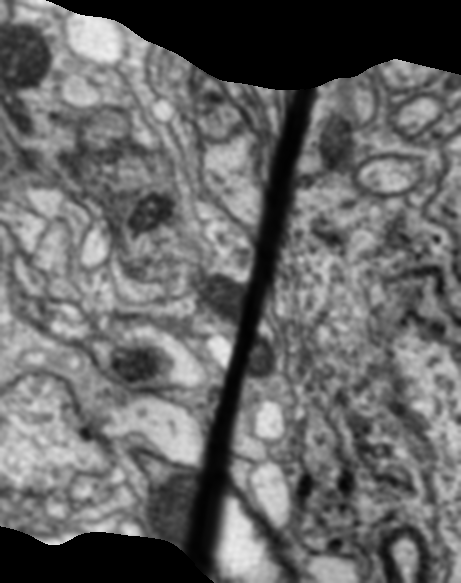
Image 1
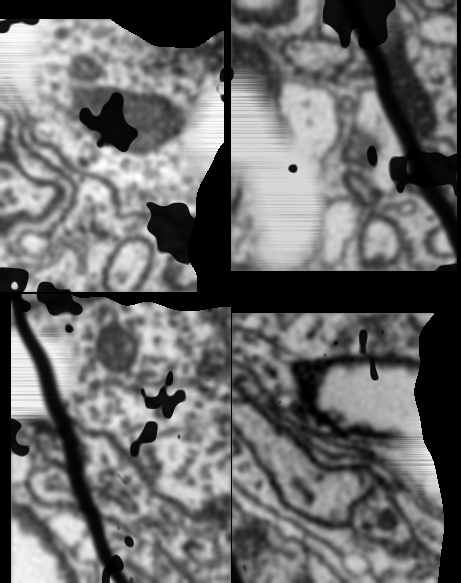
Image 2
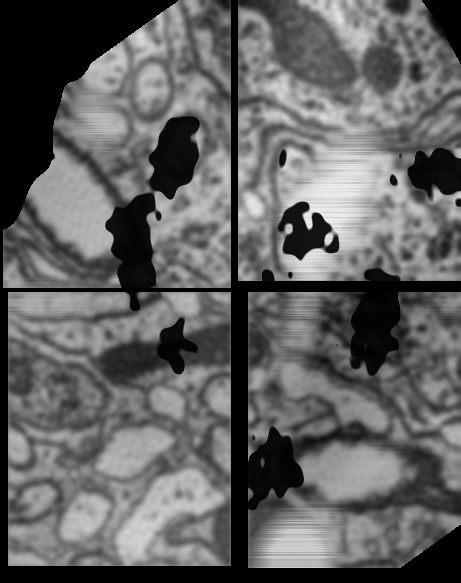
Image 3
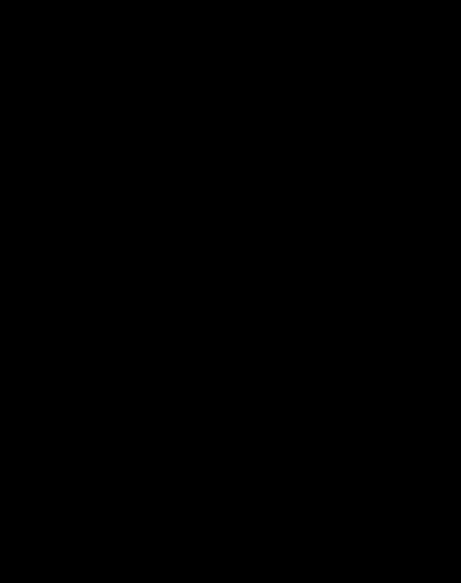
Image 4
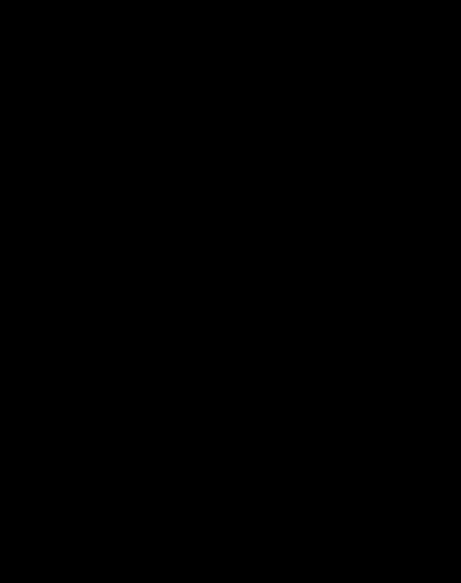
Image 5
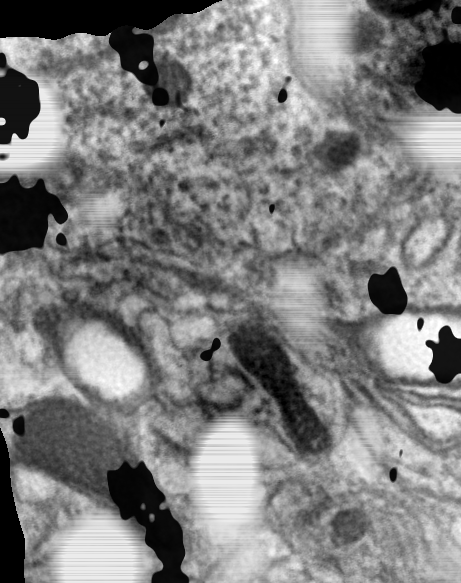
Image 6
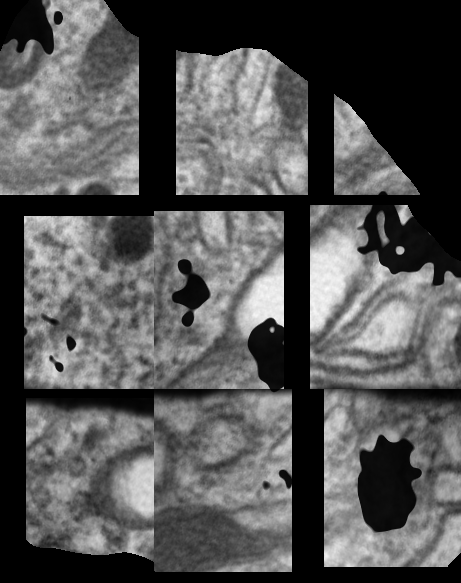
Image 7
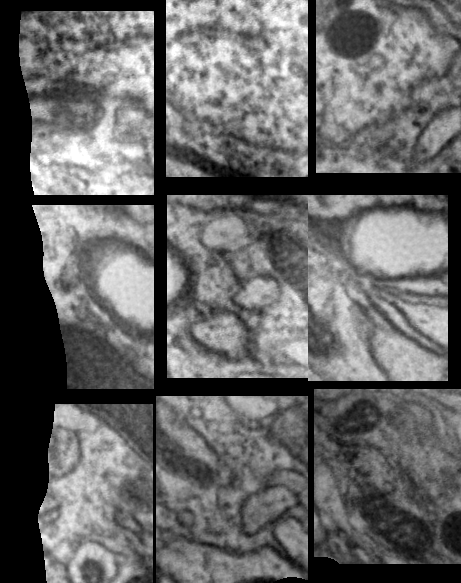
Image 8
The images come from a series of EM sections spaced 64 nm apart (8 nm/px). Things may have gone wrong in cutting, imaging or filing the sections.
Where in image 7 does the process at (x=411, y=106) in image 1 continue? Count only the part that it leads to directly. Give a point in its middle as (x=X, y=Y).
(x=292, y=165)

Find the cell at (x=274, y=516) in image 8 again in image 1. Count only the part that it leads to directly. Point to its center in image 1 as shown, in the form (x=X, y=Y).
(x=97, y=245)

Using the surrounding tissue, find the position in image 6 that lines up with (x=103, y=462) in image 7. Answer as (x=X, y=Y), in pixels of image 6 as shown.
(x=91, y=311)

